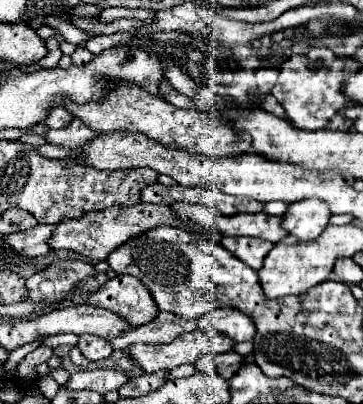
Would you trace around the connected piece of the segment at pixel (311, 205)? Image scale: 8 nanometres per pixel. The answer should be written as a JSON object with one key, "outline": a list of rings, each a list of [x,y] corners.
{"outline":[[[319,198],[293,202],[285,214],[285,228],[299,240],[315,240],[329,224],[331,210]]]}

